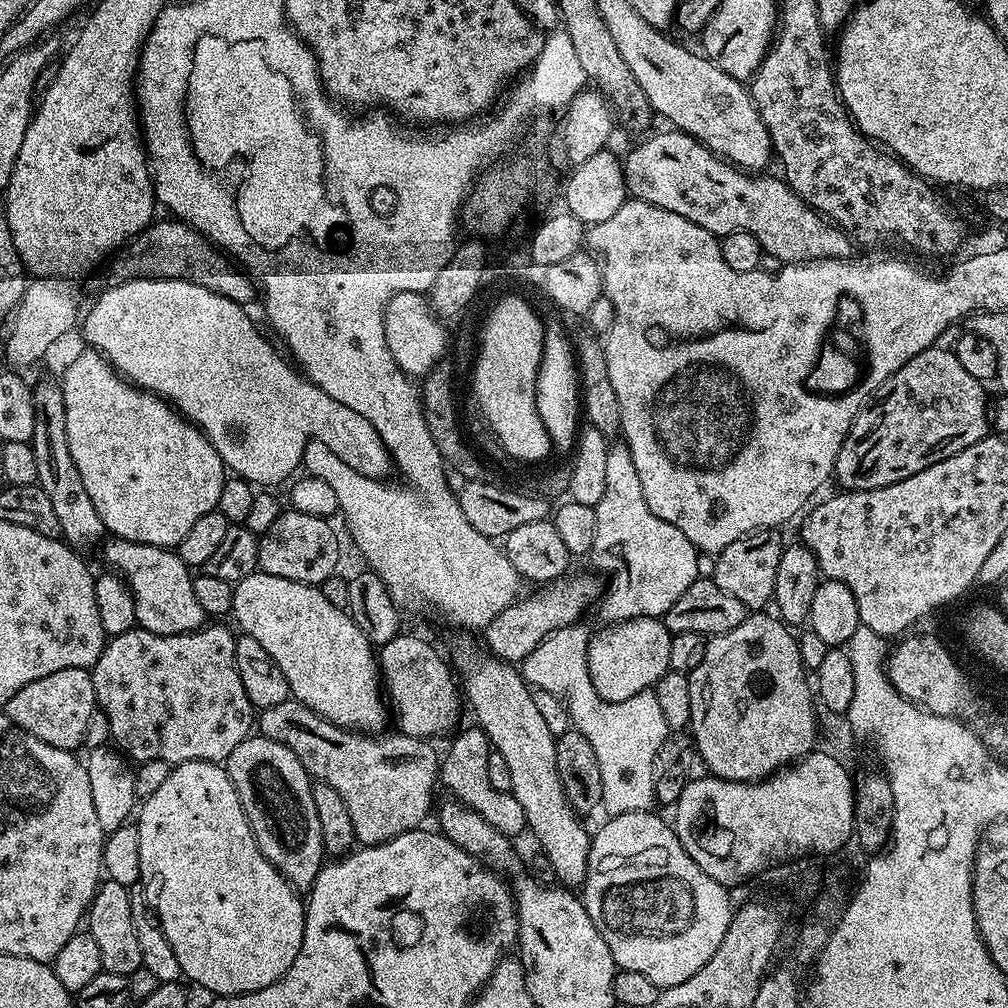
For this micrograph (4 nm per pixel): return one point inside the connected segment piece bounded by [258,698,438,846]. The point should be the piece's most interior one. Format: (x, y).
(386, 781)

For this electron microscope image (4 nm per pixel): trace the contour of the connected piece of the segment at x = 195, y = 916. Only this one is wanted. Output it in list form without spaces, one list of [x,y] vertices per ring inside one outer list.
[[[184,761],[175,765],[171,774],[154,790],[154,794],[143,797],[138,808],[140,820],[135,821],[138,830],[138,850],[142,854],[142,870],[140,871],[139,887],[142,889],[145,898],[152,906],[152,911],[160,919],[160,929],[166,934],[166,942],[174,946],[174,954],[178,958],[178,966],[181,973],[193,985],[205,988],[208,992],[213,992],[213,997],[241,996],[247,992],[257,992],[271,984],[277,984],[294,966],[294,958],[298,958],[298,950],[302,950],[302,938],[304,937],[304,913],[306,911],[305,901],[301,893],[292,887],[282,873],[274,867],[262,854],[258,842],[252,833],[250,822],[242,810],[242,802],[234,790],[234,782],[228,776],[227,767],[219,763],[210,761]]]

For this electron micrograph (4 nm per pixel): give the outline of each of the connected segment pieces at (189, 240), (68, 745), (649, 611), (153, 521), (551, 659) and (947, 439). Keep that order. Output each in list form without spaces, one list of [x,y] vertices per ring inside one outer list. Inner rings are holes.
[[[157,219],[127,244],[111,253],[107,261],[107,283],[113,285],[124,284],[128,280],[185,280],[198,286],[206,286],[206,290],[214,290],[214,294],[222,294],[234,302],[247,305],[252,292],[254,296],[251,279],[239,267],[233,266],[229,257],[197,228],[182,220],[167,219]]]
[[[71,668],[58,670],[58,674],[46,674],[46,678],[30,682],[30,686],[22,686],[22,690],[10,698],[6,711],[23,732],[34,734],[34,738],[55,748],[76,750],[83,745],[86,722],[90,722],[90,714],[97,708],[91,671]]]
[[[623,442],[609,443],[606,454],[606,491],[596,503],[596,517],[598,522],[594,529],[594,546],[590,553],[590,561],[597,568],[597,573],[605,572],[608,575],[608,584],[603,589],[598,601],[600,616],[604,622],[618,620],[633,620],[639,616],[654,616],[662,618],[690,590],[690,586],[698,579],[698,553],[696,547],[668,522],[662,522],[646,506],[646,494],[642,494],[642,481],[638,478],[638,470],[634,467],[634,458],[630,454],[628,445]]]
[[[95,350],[80,352],[68,364],[64,372],[64,380],[59,381],[64,395],[64,409],[66,410],[66,438],[70,442],[70,458],[74,458],[74,466],[78,466],[78,474],[82,478],[82,486],[90,493],[90,502],[94,502],[94,510],[98,510],[98,518],[102,518],[105,533],[111,534],[117,540],[128,540],[131,544],[149,544],[159,548],[175,549],[186,538],[190,526],[202,518],[202,514],[216,511],[218,498],[222,498],[222,486],[226,479],[226,469],[218,450],[207,440],[194,424],[188,423],[167,400],[162,400],[153,392],[146,392],[142,388],[129,384],[106,357]]]
[[[580,626],[559,628],[545,636],[536,649],[522,661],[524,681],[533,689],[541,688],[552,696],[564,700],[568,712],[572,715],[575,731],[586,734],[590,746],[594,746],[594,754],[598,754],[598,770],[602,770],[602,808],[608,811],[609,817],[630,814],[631,812],[646,812],[656,804],[654,794],[654,754],[658,754],[658,746],[670,735],[666,726],[666,718],[662,718],[662,710],[658,707],[655,691],[649,690],[638,694],[632,700],[611,704],[606,702],[594,690],[588,673],[588,642],[589,633],[584,633]]]
[[[933,346],[922,350],[922,354],[918,354],[914,358],[910,358],[910,362],[906,362],[906,366],[902,366],[893,376],[886,382],[882,382],[882,386],[878,386],[878,390],[872,395],[870,403],[856,415],[856,421],[850,426],[848,436],[842,442],[842,450],[836,459],[836,470],[834,473],[835,483],[840,483],[839,487],[846,492],[869,492],[870,490],[878,490],[882,486],[890,486],[894,482],[902,482],[906,478],[910,478],[914,474],[918,474],[922,470],[926,470],[930,466],[934,466],[938,462],[942,462],[946,458],[950,458],[954,454],[958,454],[962,450],[966,450],[966,446],[974,446],[974,442],[983,440],[990,432],[990,400],[988,404],[988,396],[984,393],[985,385],[972,375],[966,374],[966,370],[962,370],[962,364],[958,362],[955,351],[948,352],[941,346]]]

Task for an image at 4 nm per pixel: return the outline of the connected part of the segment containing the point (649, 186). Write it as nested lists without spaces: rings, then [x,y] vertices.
[[[667,130],[645,135],[641,144],[636,144],[622,160],[624,167],[624,183],[628,186],[629,197],[647,204],[657,204],[662,210],[670,210],[674,214],[682,214],[690,222],[702,226],[702,230],[710,230],[718,238],[735,232],[754,234],[758,238],[761,249],[774,255],[782,264],[809,264],[811,260],[847,260],[853,254],[854,241],[847,232],[824,219],[815,212],[798,194],[794,194],[783,179],[768,176],[769,174],[749,174],[731,164],[727,160],[713,155],[699,140],[687,136],[684,132]]]

